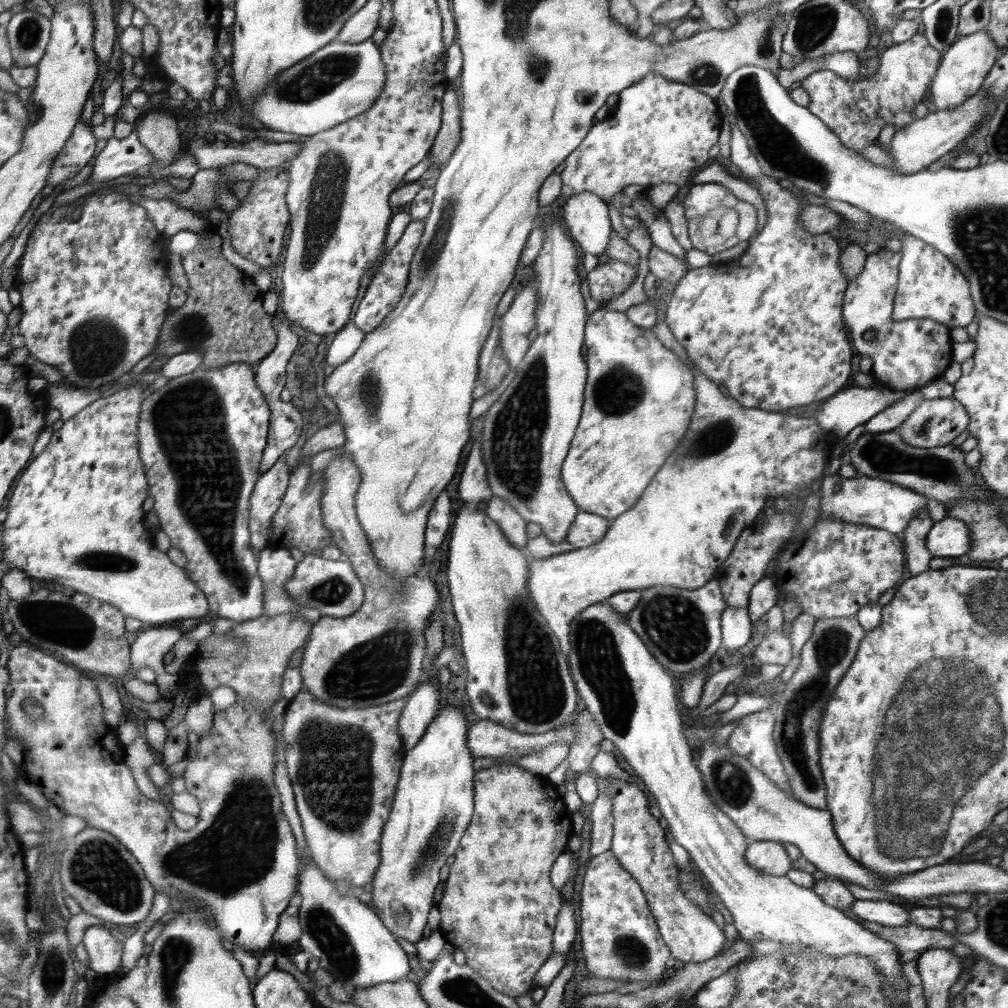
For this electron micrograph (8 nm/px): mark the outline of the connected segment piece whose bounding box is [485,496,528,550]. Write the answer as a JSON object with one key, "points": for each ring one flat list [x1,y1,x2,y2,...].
{"points":[[493,496,493,498,488,501,485,512,498,524,500,532,506,536,506,540,510,540,510,544,514,544,518,550,527,546,527,522,514,508,510,507,510,504,502,501,499,497]]}

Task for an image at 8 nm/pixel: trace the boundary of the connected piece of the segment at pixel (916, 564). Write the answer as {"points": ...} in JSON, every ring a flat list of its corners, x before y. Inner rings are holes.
{"points":[[927,508,918,510,916,516,908,522,904,529,905,566,912,576,924,572,930,566,933,556,926,548,926,534,932,528,933,522]]}

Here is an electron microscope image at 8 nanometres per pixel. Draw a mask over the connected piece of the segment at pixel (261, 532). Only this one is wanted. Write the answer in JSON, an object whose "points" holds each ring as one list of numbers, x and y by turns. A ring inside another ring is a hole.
{"points":[[282,454,272,467,261,473,254,485,249,501,248,528,250,528,251,548,256,552,268,545,272,518,287,490,290,473,285,454]]}

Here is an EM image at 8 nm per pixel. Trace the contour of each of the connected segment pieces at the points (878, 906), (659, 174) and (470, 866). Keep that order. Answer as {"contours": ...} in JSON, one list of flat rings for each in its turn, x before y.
{"contours":[[[856,900,850,909,862,920,882,926,900,927,910,923,908,910,886,900]],[[650,72,628,88,619,92,618,105,614,113,604,120,595,120,582,143,564,160,565,168,561,176,561,193,564,196,592,192,606,203,622,195,622,190,630,184,640,184,645,194,654,185,671,182,678,188,692,186,692,175,710,162,708,152,717,144,722,130,722,110,719,100,698,92,682,82,666,80,664,76]],[[501,763,486,769,480,769,474,773,474,814,454,854,454,864,450,866,450,876,445,881,444,896,436,905,440,915,442,915,438,930,441,931,446,942,452,944,455,948,460,948,464,952,465,963,470,968,473,968,474,972,479,976,482,976,494,990,502,992,502,994,514,998,518,995,529,994,534,989,534,974,552,954,552,937,554,937,557,915,567,901,560,893,560,889,550,884,550,868,554,865,556,858,565,852,571,837,574,835,571,815,572,812,567,810,563,797,558,793,555,786,544,776,528,772,528,770,521,768,519,765]]]}

